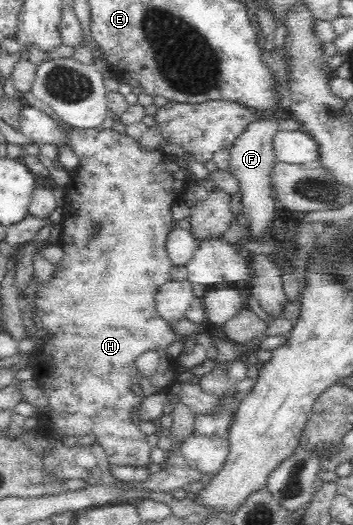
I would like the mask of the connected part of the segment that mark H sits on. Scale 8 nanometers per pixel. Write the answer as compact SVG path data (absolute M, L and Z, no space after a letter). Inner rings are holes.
M208 100L205 102L200 102L199 104L187 104L187 103L177 103L168 101L165 105L158 108L156 111L155 122L157 128L162 134L162 141L159 147L152 152L142 149L133 138L129 138L125 133L118 133L112 128L99 129L95 128L78 128L71 129L69 132L65 133L65 140L63 144L67 144L72 150L77 154L80 164L75 170L70 172L70 182L64 189L64 206L63 209L63 219L60 224L61 228L57 229L55 234L55 241L62 247L64 255L59 263L55 265L55 274L53 278L49 280L46 284L41 285L36 292L36 315L39 316L41 322L43 323L43 329L45 329L49 334L52 334L49 338L44 338L44 345L33 352L33 358L31 366L34 369L35 378L39 378L39 385L43 387L45 395L49 397L49 406L43 408L43 410L38 410L36 416L38 418L39 424L35 430L39 430L39 434L43 437L57 437L61 440L63 436L77 436L82 438L86 434L95 434L97 437L97 446L103 447L103 452L107 453L107 458L109 458L109 464L115 466L140 466L145 467L151 462L150 460L150 445L147 441L147 436L141 432L135 422L131 419L131 411L138 409L141 406L141 402L149 394L157 394L161 392L167 393L169 388L178 382L177 379L177 363L171 360L171 357L167 354L168 346L178 339L177 333L172 329L170 323L168 323L164 318L158 315L155 309L155 294L159 286L163 286L165 282L172 280L171 269L174 264L169 258L168 252L166 251L166 243L171 234L172 230L176 229L177 221L173 219L172 216L172 206L181 202L182 196L185 194L185 190L189 181L187 180L187 172L184 169L178 169L176 165L176 157L166 154L163 151L163 146L165 144L177 144L185 149L185 151L192 155L193 158L197 159L198 162L204 163L207 160L213 160L213 155L219 150L231 150L233 144L235 144L235 139L239 136L248 124L256 121L260 114L233 101L220 101L220 100ZM149 350L154 350L159 353L160 363L157 367L156 373L152 374L152 377L145 378L145 376L139 373L137 370L135 359L141 353L147 352ZM133 384L140 384L142 390L145 388L145 396L143 394L135 394L129 387Z

